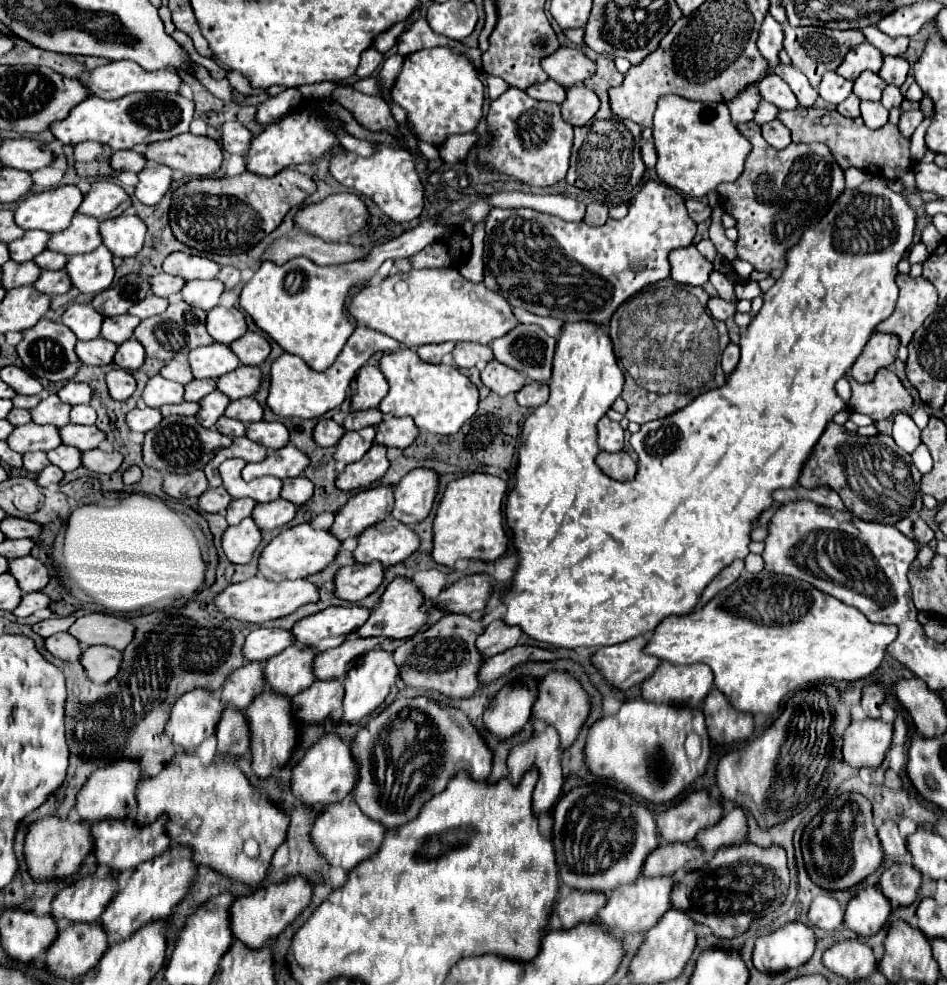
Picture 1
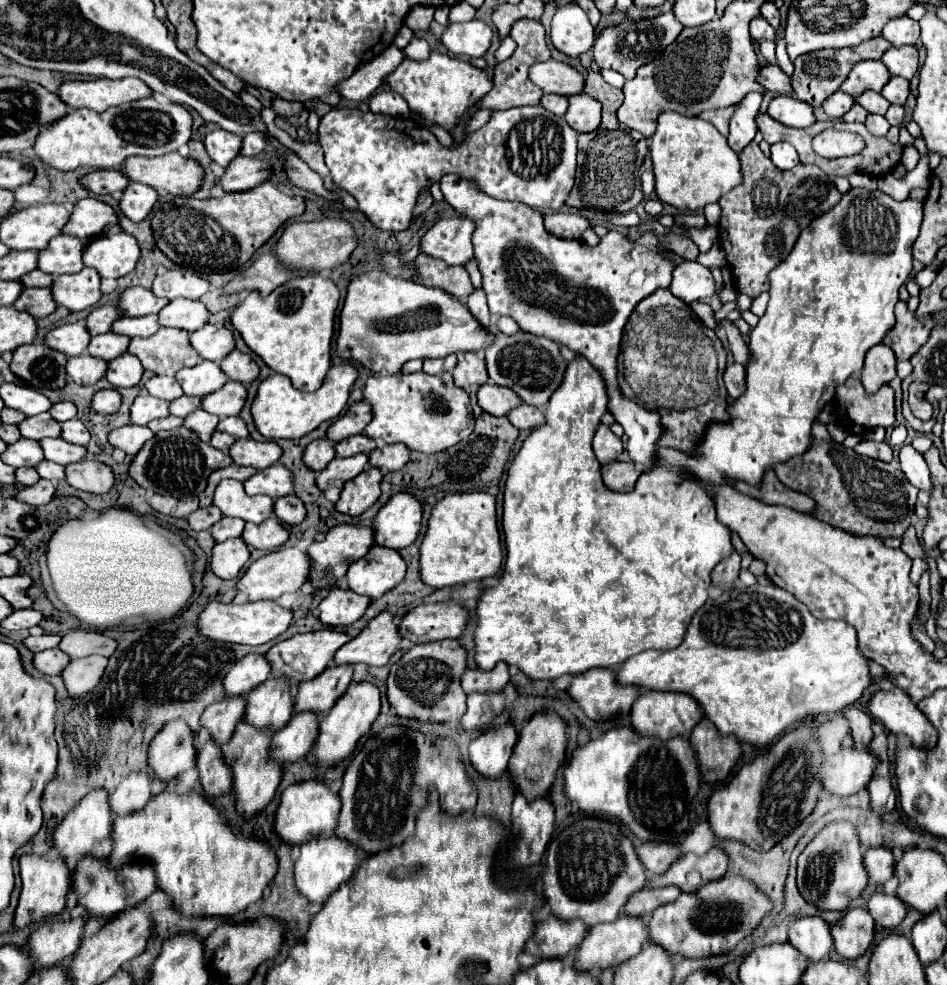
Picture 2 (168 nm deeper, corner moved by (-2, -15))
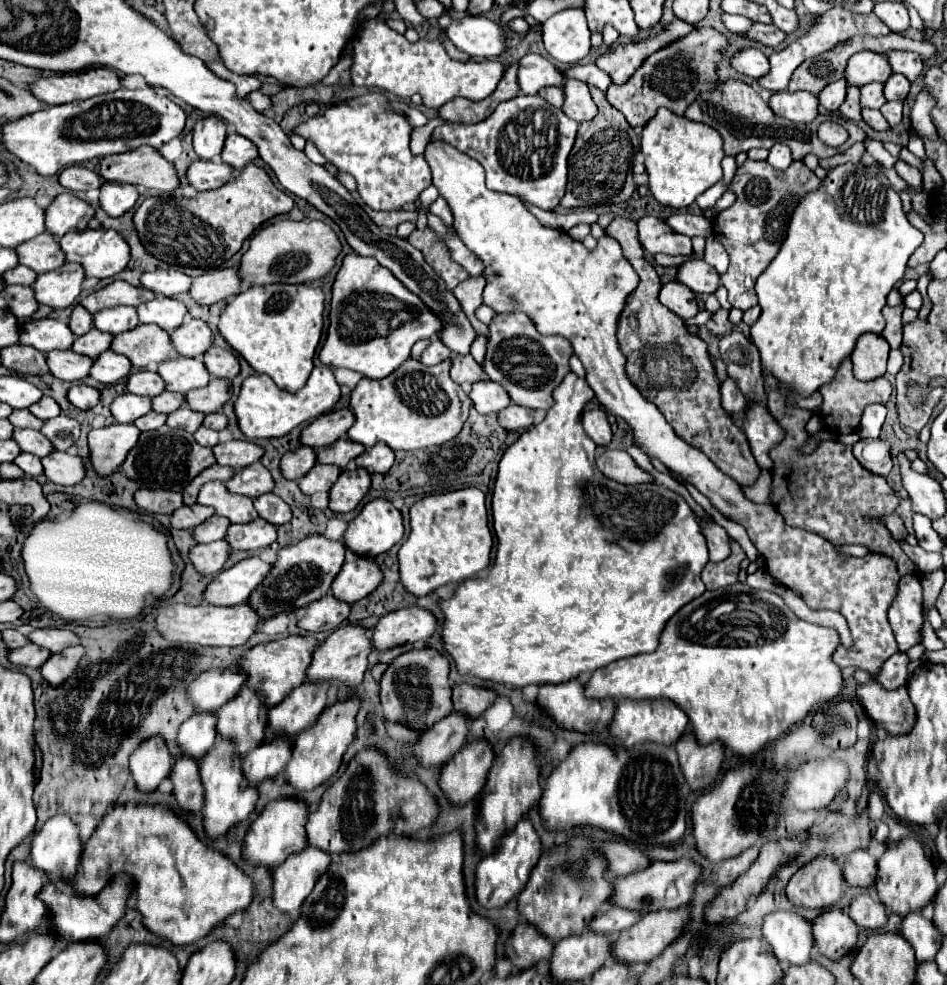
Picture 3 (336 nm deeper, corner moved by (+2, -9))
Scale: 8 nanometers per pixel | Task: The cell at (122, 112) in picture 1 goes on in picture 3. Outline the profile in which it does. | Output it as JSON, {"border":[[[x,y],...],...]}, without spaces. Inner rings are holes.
{"border":[[[154,88],[144,90],[116,90],[110,94],[94,96],[60,106],[48,106],[14,122],[8,122],[2,132],[6,148],[22,162],[34,166],[42,176],[54,176],[56,172],[82,164],[92,158],[104,158],[136,150],[142,144],[160,148],[184,130],[186,114],[168,96],[160,96]]]}

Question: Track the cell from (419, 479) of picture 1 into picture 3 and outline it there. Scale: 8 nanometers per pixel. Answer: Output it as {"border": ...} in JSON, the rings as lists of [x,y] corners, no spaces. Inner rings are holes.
{"border":[[[374,498],[364,504],[354,520],[350,520],[344,544],[360,556],[378,556],[400,542],[402,536],[402,512],[390,500]]]}

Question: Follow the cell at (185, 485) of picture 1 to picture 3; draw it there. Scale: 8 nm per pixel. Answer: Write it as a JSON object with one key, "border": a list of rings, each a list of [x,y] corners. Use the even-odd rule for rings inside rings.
{"border":[[[142,488],[134,494],[134,500],[142,510],[160,512],[160,514],[172,514],[174,510],[184,506],[180,492],[162,492],[162,490],[144,490]]]}

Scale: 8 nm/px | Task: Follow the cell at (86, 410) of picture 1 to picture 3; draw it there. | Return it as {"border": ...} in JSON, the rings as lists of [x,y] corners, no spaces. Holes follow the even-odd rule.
{"border":[[[60,414],[56,418],[50,418],[40,432],[54,444],[56,450],[66,450],[80,438],[80,424],[74,418]]]}

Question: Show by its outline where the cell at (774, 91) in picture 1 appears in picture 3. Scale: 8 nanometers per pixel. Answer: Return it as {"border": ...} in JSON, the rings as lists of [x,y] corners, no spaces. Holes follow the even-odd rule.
{"border":[[[772,92],[770,108],[790,122],[812,122],[818,116],[818,98],[810,92]]]}

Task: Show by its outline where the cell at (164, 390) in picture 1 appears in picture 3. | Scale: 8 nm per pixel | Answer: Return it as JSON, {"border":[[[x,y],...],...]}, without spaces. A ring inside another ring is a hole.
{"border":[[[126,392],[112,402],[110,410],[112,410],[112,416],[116,418],[116,422],[134,422],[136,418],[152,412],[152,398]]]}

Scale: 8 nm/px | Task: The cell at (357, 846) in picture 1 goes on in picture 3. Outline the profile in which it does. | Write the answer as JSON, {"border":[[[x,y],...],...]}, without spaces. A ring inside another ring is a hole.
{"border":[[[314,846],[298,854],[290,854],[274,870],[274,906],[282,912],[292,912],[302,906],[316,880],[330,868],[332,856]]]}

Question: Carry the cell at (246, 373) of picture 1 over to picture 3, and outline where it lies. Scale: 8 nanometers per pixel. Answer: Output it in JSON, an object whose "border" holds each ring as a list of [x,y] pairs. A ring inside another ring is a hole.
{"border":[[[212,378],[208,386],[198,388],[198,390],[190,390],[186,394],[186,402],[192,410],[210,414],[210,412],[218,412],[228,400],[232,398],[232,382],[230,380],[220,380],[220,378]]]}

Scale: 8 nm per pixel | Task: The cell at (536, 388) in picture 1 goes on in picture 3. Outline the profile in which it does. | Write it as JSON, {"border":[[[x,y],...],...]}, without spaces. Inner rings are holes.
{"border":[[[510,404],[508,408],[498,412],[498,422],[506,430],[526,430],[534,424],[534,410],[522,408],[518,404]]]}

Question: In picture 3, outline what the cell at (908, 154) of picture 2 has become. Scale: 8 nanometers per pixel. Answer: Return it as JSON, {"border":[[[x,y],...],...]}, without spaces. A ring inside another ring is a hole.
{"border":[[[898,160],[894,168],[896,168],[898,176],[900,176],[902,180],[906,180],[912,188],[916,188],[916,186],[922,184],[922,174],[920,174],[920,170],[914,168],[914,166],[910,166],[910,164],[906,164],[904,160]]]}

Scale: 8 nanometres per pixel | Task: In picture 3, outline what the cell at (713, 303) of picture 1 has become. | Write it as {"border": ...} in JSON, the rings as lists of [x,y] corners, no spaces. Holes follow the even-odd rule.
{"border":[[[676,280],[662,286],[660,302],[664,306],[668,306],[674,314],[678,314],[684,320],[690,320],[690,318],[694,318],[700,312],[698,304],[696,304],[696,298],[690,292],[690,288],[680,284],[680,282],[676,282]]]}

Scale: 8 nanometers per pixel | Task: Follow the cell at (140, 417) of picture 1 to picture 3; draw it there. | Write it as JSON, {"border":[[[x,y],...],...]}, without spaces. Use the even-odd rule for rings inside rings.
{"border":[[[112,424],[100,430],[90,430],[90,460],[98,474],[108,476],[124,462],[126,454],[136,446],[140,430],[134,424]]]}

